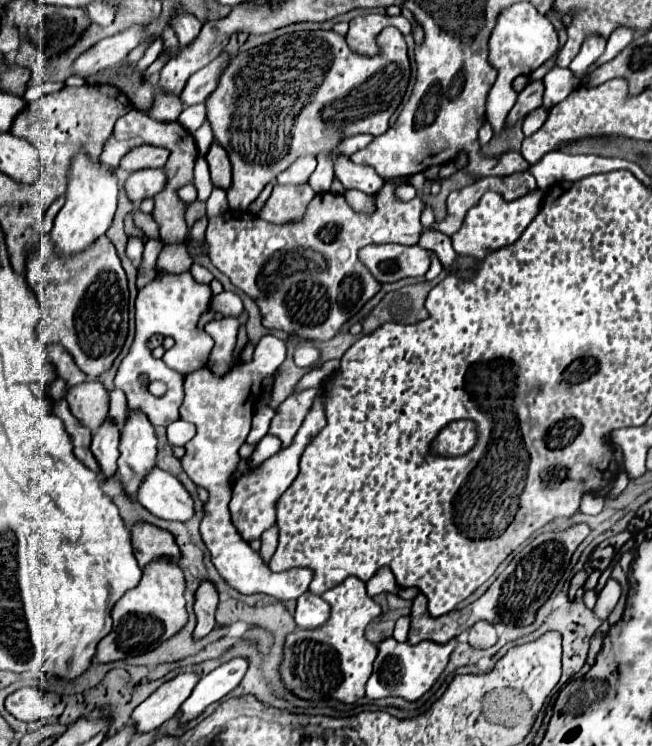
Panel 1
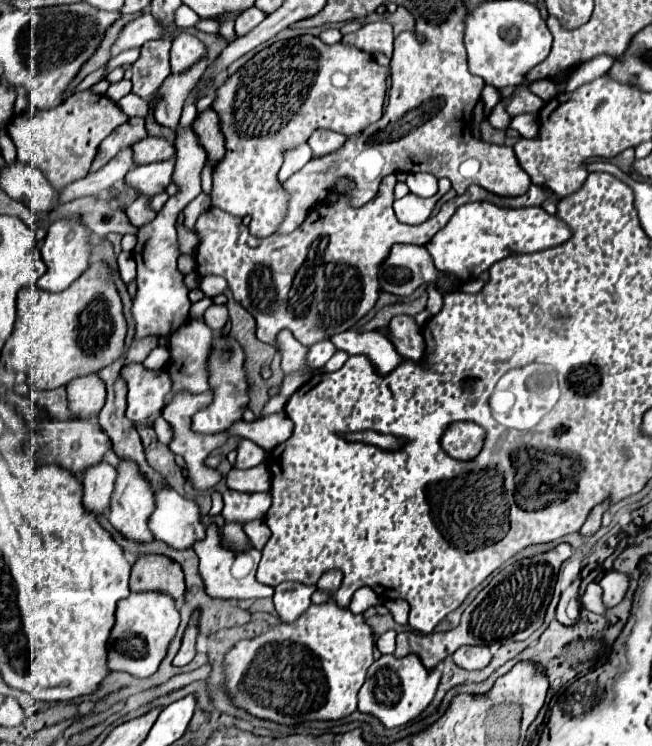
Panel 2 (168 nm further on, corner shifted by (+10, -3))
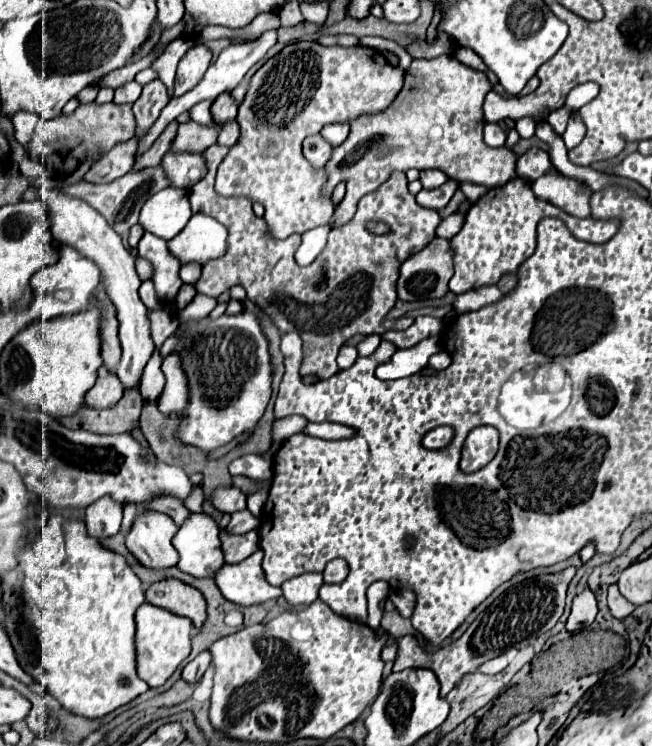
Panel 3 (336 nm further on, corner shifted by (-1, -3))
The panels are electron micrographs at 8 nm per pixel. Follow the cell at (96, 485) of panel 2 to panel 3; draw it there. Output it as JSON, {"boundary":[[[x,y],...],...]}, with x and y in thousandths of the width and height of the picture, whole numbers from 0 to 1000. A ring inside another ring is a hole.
{"boundary":[[[169,664],[153,666],[132,682],[132,712],[138,720],[169,720],[184,712],[190,677]]]}

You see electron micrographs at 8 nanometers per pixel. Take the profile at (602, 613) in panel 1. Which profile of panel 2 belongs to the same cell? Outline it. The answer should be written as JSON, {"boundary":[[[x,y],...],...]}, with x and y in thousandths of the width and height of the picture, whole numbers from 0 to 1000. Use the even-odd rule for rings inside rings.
{"boundary":[[[934,765],[919,782],[925,787],[925,808],[943,814],[965,790],[965,771],[956,765]]]}

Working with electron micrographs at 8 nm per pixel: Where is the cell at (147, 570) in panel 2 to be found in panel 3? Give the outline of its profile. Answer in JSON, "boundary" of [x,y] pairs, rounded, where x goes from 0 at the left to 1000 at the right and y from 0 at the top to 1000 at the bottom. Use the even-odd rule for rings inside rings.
{"boundary":[[[248,776],[233,782],[224,792],[224,806],[294,830],[298,840],[307,840],[316,827],[316,806],[310,795],[276,776]]]}

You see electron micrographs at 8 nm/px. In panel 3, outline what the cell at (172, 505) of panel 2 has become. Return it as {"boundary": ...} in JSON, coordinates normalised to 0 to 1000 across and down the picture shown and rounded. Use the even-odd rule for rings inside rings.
{"boundary":[[[291,688],[264,723],[276,741],[273,760],[298,773],[328,771],[344,755],[334,714],[337,706],[319,688]]]}

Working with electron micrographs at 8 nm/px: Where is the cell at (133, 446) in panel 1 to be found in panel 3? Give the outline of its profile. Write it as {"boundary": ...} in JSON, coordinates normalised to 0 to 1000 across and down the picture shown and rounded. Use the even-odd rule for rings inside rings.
{"boundary":[[[221,682],[209,690],[193,717],[193,733],[224,760],[264,760],[273,755],[273,741],[264,731],[270,709],[270,701],[255,688]]]}

